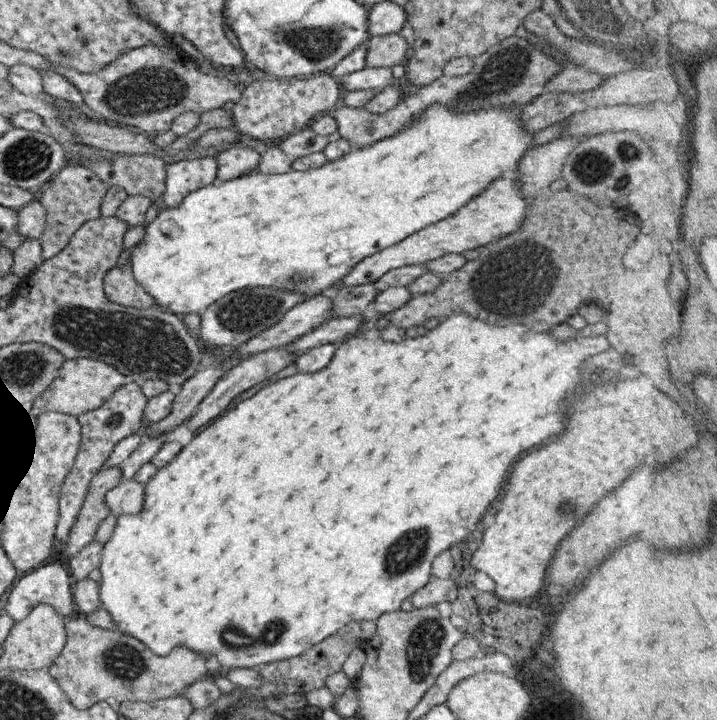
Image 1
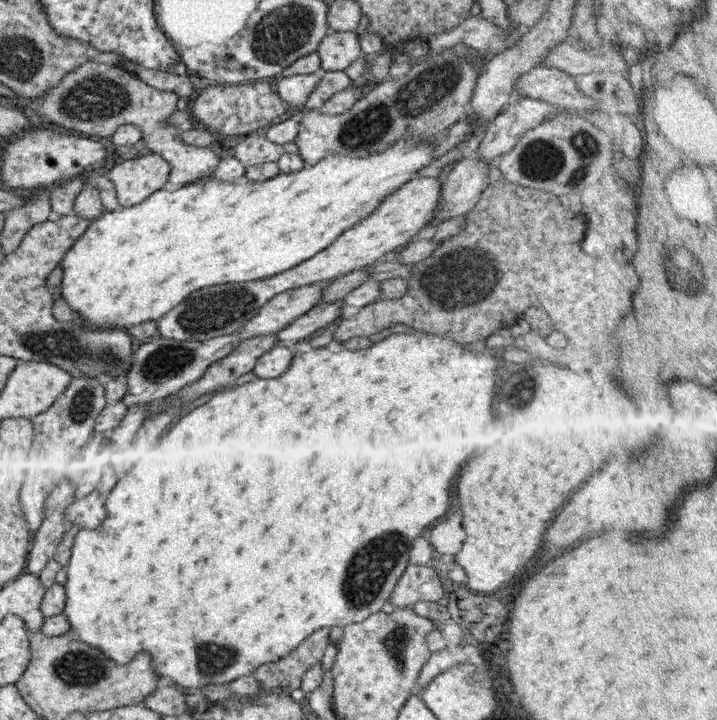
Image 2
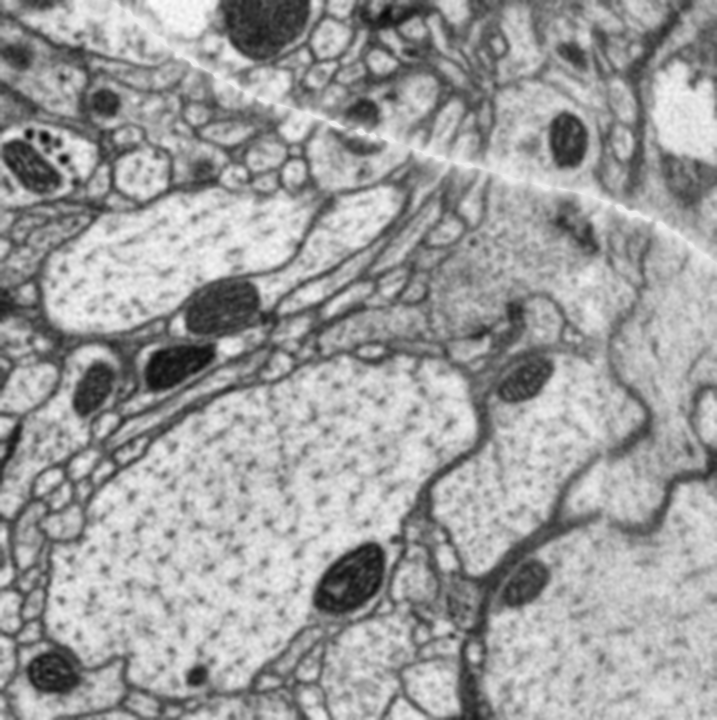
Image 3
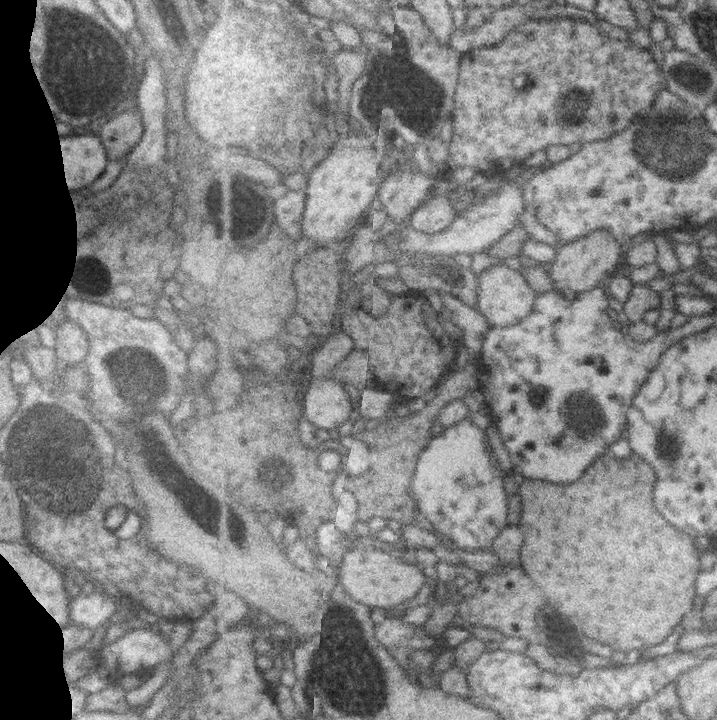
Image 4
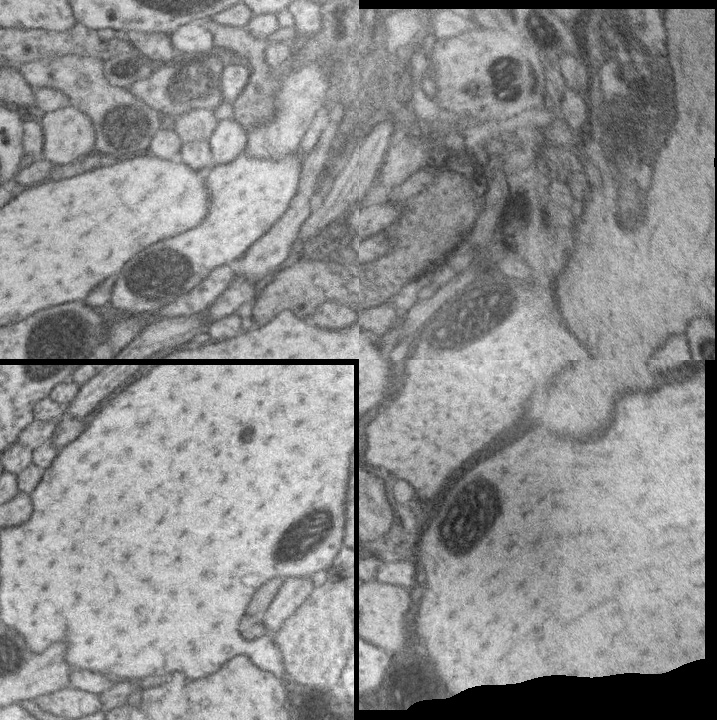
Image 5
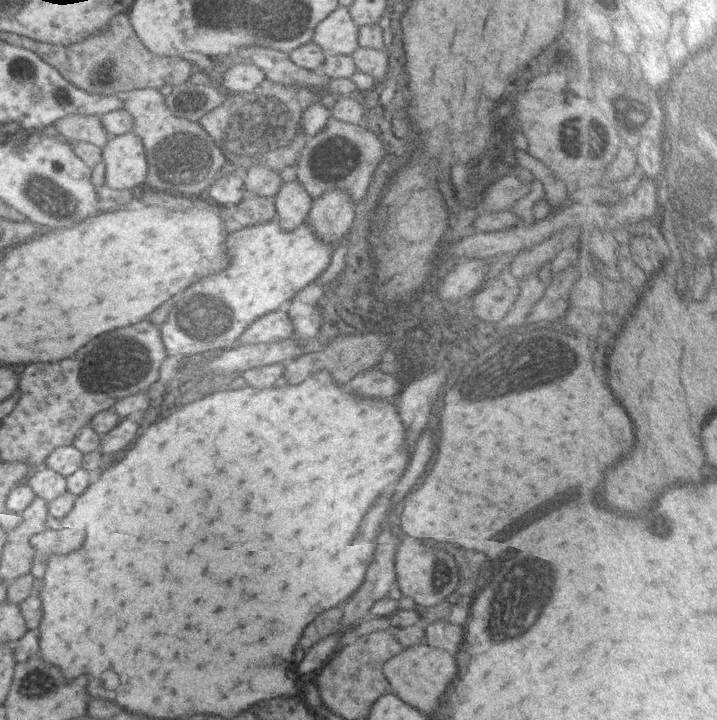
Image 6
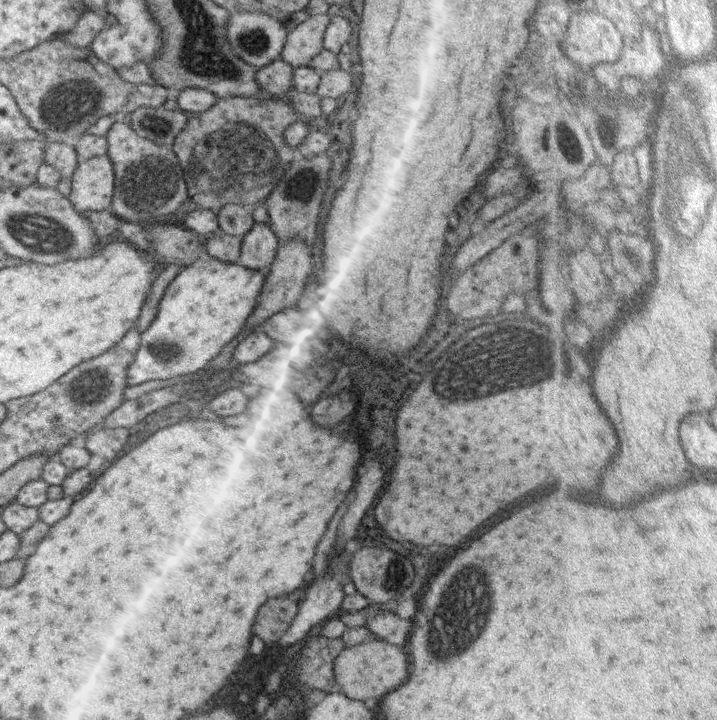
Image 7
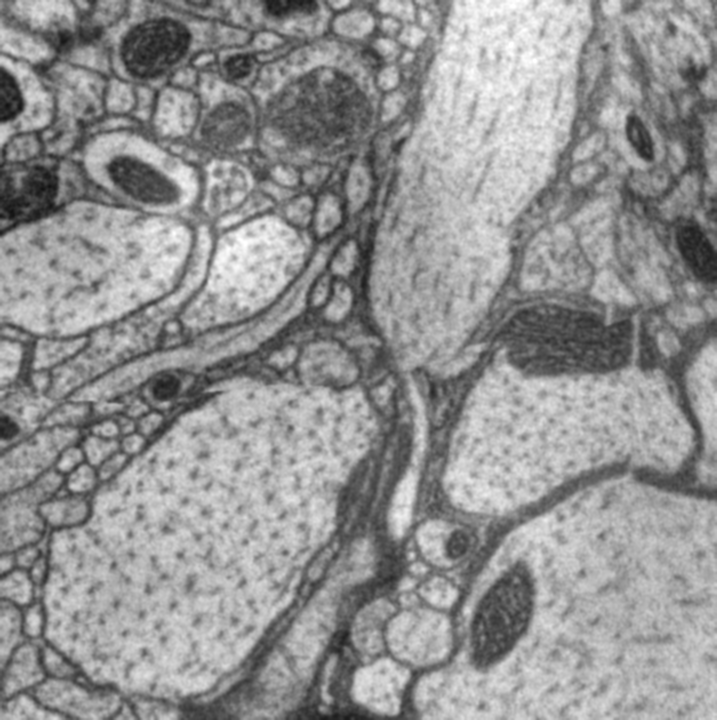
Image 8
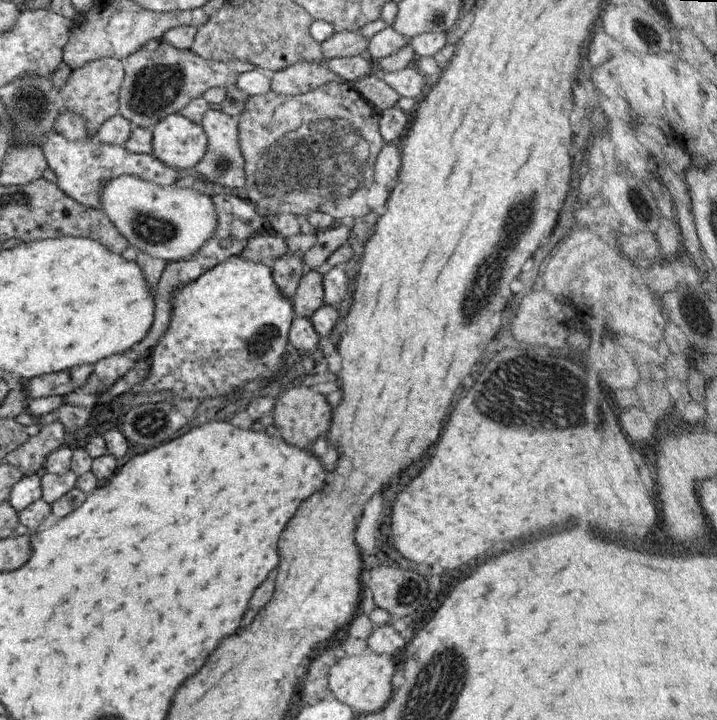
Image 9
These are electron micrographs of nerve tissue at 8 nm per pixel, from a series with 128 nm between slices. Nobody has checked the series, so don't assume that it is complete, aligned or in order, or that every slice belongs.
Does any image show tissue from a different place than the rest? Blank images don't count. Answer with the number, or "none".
4

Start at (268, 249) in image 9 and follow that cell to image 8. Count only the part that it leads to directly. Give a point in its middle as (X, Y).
(256, 204)

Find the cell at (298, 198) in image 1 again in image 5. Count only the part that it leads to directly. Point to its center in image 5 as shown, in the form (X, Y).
(54, 241)

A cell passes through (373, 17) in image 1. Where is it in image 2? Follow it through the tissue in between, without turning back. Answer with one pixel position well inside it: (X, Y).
(344, 16)

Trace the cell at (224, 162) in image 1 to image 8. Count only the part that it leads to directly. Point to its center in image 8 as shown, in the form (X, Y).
(226, 123)

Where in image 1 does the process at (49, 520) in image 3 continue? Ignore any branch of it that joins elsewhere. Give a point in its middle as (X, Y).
(125, 498)

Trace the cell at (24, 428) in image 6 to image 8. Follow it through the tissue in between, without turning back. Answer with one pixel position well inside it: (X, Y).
(138, 335)

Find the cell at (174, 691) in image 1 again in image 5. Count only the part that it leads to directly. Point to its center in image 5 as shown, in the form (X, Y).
(5, 672)

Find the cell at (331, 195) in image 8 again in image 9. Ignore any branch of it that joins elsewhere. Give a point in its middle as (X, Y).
(307, 298)

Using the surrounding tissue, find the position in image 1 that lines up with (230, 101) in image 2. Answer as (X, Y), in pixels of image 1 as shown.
(284, 99)

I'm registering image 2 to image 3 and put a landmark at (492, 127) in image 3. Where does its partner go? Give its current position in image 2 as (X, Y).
(507, 139)

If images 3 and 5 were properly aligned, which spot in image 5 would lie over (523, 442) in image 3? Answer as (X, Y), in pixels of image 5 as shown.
(457, 368)

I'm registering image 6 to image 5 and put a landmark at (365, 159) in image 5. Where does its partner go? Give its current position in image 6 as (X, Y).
(420, 201)

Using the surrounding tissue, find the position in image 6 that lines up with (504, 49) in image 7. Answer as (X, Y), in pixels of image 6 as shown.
(539, 52)

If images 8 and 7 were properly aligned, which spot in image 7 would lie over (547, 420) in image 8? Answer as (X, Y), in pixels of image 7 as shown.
(475, 445)

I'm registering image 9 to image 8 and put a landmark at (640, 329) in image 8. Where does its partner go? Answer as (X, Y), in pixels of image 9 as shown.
(599, 384)

